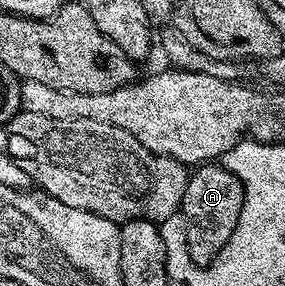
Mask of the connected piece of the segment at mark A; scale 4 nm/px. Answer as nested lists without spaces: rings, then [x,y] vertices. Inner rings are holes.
[[[210,161],[199,166],[198,171],[186,180],[180,208],[181,218],[186,218],[186,244],[184,250],[195,267],[207,267],[224,249],[234,231],[244,205],[242,182],[225,165]]]

